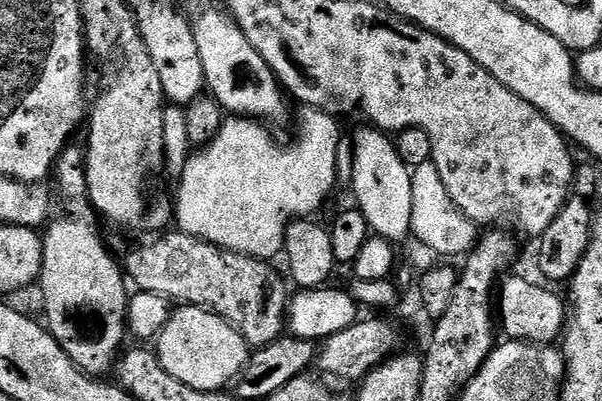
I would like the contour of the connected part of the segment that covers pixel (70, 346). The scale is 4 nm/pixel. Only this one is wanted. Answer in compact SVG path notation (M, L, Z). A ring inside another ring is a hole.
M66 147L61 154L61 159L55 165L58 188L56 191L59 196L59 191L61 191L62 198L66 200L66 216L58 215L43 232L43 262L39 277L41 296L45 299L43 320L49 333L55 338L55 342L63 346L67 358L75 362L79 371L94 378L105 378L108 377L108 372L110 375L114 371L119 360L119 353L122 351L121 343L125 338L127 339L126 320L131 292L125 289L127 276L119 260L109 253L108 246L97 237L95 222L99 220L99 216L93 205L89 203L89 187L83 167L83 152L80 147L78 149L73 147Z

